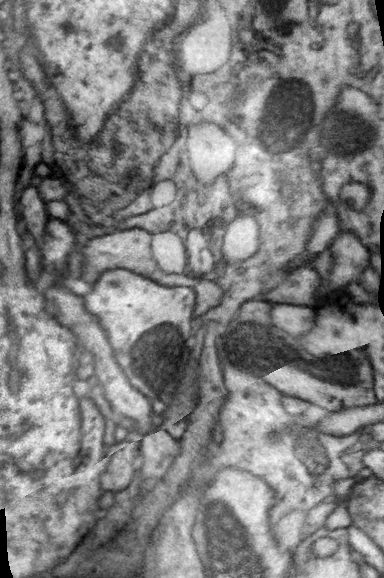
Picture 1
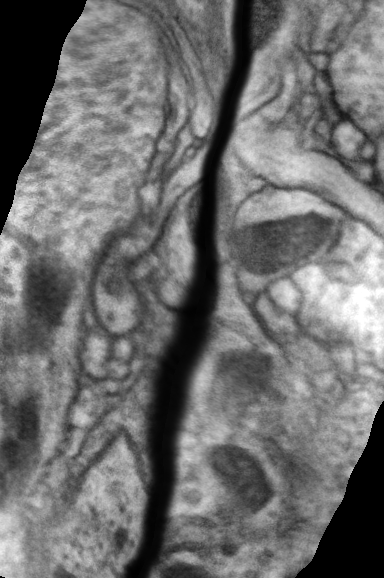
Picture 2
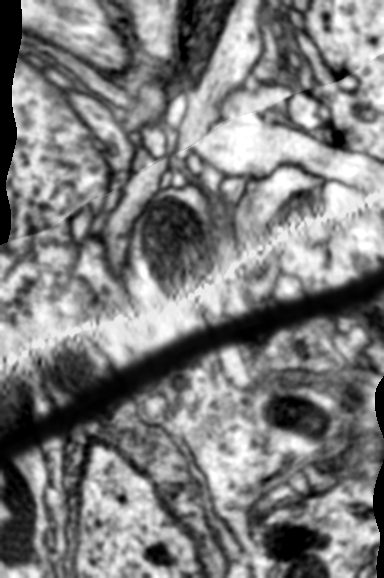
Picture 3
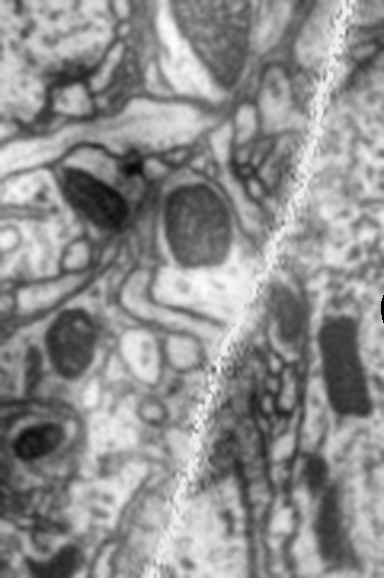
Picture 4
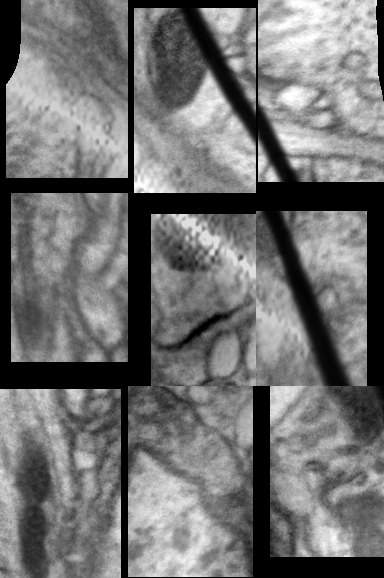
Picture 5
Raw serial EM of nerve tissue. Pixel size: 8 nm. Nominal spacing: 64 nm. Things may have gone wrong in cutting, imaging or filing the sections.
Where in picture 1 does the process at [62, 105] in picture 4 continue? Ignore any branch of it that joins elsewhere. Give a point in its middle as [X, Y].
[379, 460]

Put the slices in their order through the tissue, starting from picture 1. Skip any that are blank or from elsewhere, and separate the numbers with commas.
1, 5, 2, 3, 4

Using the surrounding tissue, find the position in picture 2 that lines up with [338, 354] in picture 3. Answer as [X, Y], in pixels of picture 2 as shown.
[311, 443]

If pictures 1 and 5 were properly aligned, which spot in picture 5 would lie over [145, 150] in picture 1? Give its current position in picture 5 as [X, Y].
[190, 432]

